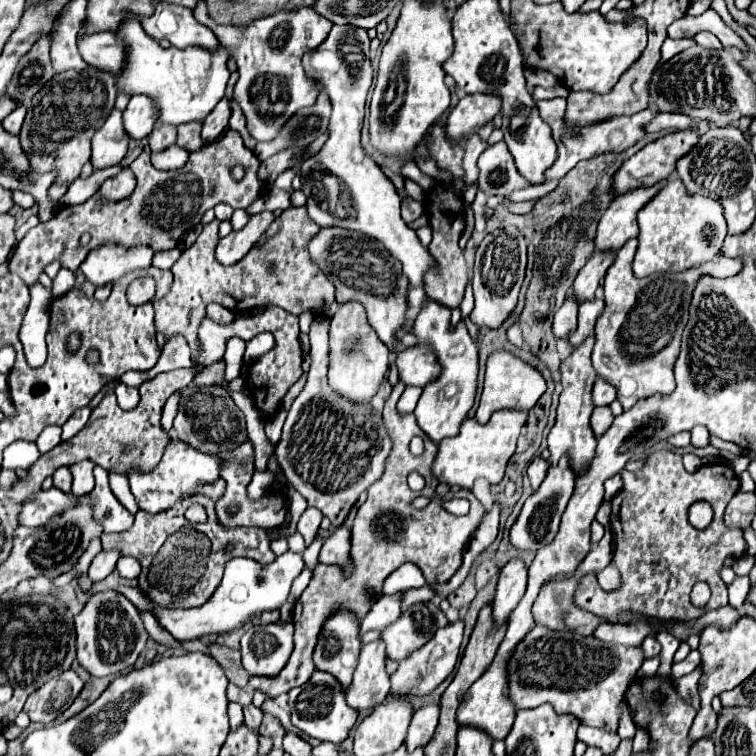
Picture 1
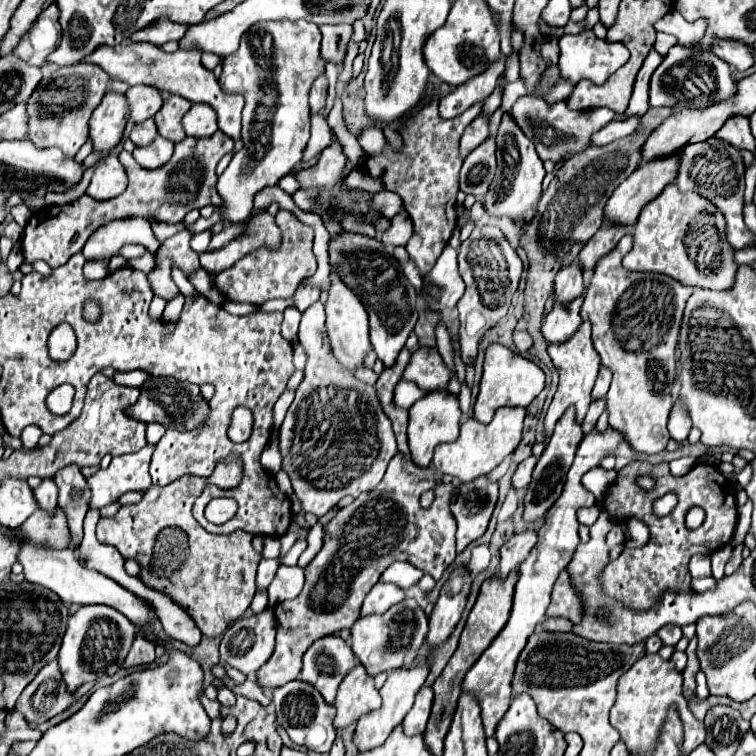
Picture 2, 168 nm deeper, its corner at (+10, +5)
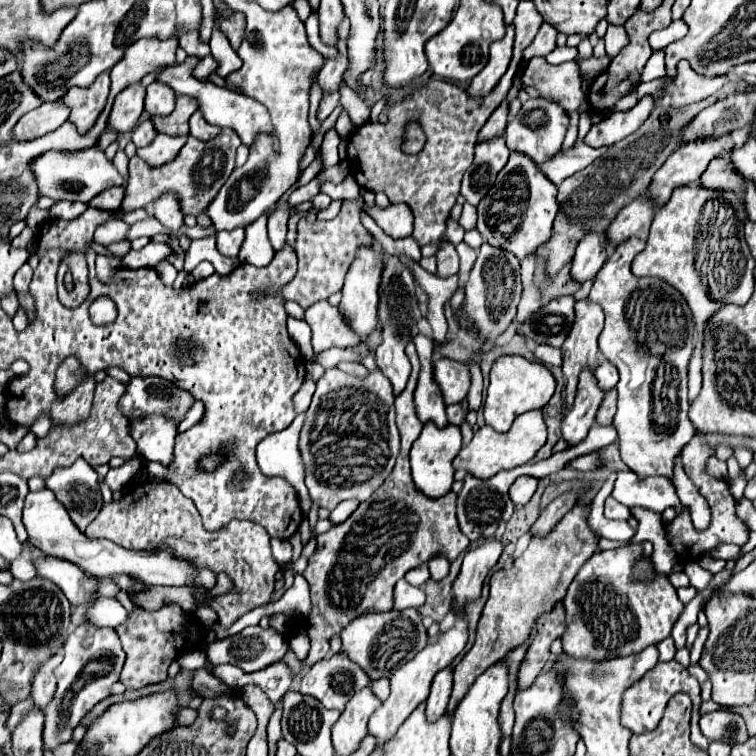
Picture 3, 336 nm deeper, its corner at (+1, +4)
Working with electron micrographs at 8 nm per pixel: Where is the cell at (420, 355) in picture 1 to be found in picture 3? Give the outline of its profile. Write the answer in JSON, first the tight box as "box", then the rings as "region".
{"box":[435,359,471,405],"region":[[[451,359],[435,361],[435,381],[441,387],[445,405],[461,403],[471,387],[469,367]]]}

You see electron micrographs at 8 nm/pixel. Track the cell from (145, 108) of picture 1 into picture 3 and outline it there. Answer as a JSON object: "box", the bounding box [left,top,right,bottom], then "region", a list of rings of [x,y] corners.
{"box":[145,81,177,115],"region":[[[155,81],[147,87],[145,109],[151,115],[169,115],[175,109],[175,99],[177,99],[177,93],[169,85]]]}

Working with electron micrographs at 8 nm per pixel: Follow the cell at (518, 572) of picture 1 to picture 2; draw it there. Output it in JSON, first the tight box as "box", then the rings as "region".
{"box":[498,530,536,580],"region":[[[534,530],[512,536],[500,550],[498,578],[504,580],[512,570],[516,570],[524,562],[524,558],[528,558],[534,544],[536,544],[536,532]]]}

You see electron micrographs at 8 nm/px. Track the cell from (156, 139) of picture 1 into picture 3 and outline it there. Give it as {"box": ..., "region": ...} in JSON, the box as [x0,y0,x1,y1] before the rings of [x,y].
{"box":[131,121,157,147],"region":[[[143,121],[143,123],[139,123],[135,127],[131,141],[135,143],[135,147],[145,147],[147,143],[151,143],[155,139],[155,135],[157,135],[157,131],[155,131],[153,123],[151,121]]]}

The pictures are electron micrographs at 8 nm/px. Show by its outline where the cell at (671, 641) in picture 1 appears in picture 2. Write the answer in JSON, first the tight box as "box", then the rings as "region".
{"box":[658,626,682,646],"region":[[[664,626],[662,630],[658,630],[658,636],[660,636],[662,644],[674,646],[682,638],[682,630],[678,626]]]}

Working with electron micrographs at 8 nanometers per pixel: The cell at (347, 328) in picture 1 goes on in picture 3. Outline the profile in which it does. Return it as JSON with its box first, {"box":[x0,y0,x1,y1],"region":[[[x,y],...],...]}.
{"box":[339,247,385,339],"region":[[[361,247],[357,249],[355,261],[351,263],[345,285],[343,285],[343,299],[339,305],[341,315],[351,323],[355,333],[365,339],[377,325],[377,307],[379,307],[379,285],[381,285],[381,267],[385,267],[383,253],[377,253],[373,247]]]}

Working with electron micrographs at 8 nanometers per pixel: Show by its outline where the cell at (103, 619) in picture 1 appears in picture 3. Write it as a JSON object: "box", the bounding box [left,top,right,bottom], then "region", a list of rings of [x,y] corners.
{"box":[43,623,125,751],"region":[[[81,623],[63,645],[65,657],[57,667],[57,689],[51,703],[45,707],[45,727],[43,727],[43,749],[55,751],[61,743],[73,739],[73,729],[81,719],[103,699],[111,695],[111,685],[119,681],[119,673],[125,663],[125,653],[121,649],[115,629],[95,629],[89,623]]]}

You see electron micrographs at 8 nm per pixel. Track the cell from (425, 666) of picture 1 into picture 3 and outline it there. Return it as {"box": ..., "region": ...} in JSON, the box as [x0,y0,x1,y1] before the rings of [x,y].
{"box":[453,539,503,607],"region":[[[487,539],[479,547],[471,547],[465,553],[461,573],[457,581],[453,583],[453,593],[455,593],[455,603],[461,607],[481,595],[481,585],[491,571],[491,567],[497,563],[497,559],[503,553],[503,543],[497,539]]]}

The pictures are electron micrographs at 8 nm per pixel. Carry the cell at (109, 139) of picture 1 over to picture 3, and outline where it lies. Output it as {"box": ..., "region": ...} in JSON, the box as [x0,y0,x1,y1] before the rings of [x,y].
{"box":[107,83,145,133],"region":[[[131,83],[129,87],[125,87],[115,97],[107,131],[115,131],[115,133],[131,131],[143,113],[143,101],[145,101],[145,87],[141,83],[135,85]]]}

